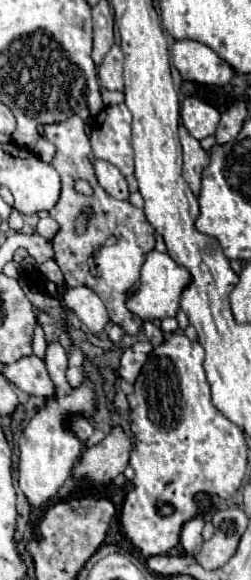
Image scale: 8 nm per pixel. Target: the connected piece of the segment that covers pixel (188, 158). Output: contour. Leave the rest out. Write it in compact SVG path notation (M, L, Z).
M179 124L179 140L183 146L183 178L191 186L193 194L199 194L199 184L201 184L201 170L207 166L209 156L201 148L199 140L189 136L187 128Z

